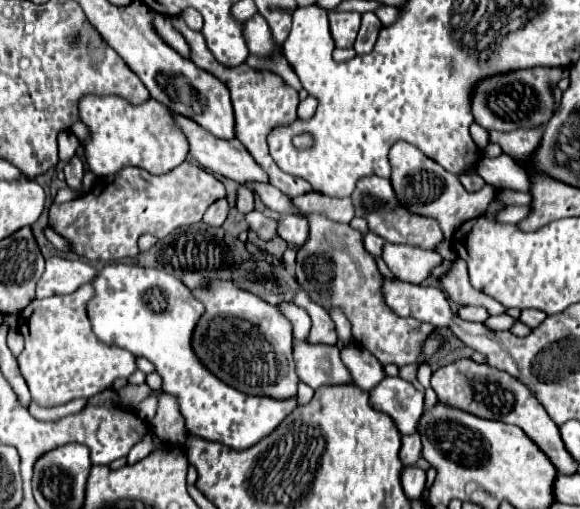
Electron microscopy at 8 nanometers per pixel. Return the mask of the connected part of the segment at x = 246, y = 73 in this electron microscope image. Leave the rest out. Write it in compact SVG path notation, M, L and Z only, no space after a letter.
M171 17L171 21L173 21L173 27L187 39L187 43L191 47L191 61L197 67L201 67L201 69L209 71L211 75L215 75L217 79L221 79L229 87L231 103L233 103L233 111L235 111L235 137L245 145L245 149L249 149L249 155L257 161L257 165L261 165L261 169L265 169L265 173L269 177L269 183L275 185L281 193L285 193L289 199L297 197L297 195L303 195L303 193L309 193L311 185L305 179L287 175L275 165L275 161L269 155L267 143L265 143L265 137L273 127L287 125L287 123L295 121L297 105L299 105L299 93L293 87L285 85L283 79L277 77L271 71L255 71L245 63L241 63L237 67L221 65L213 57L213 53L209 51L207 43L205 43L205 39L203 39L203 35L199 31L189 29L181 17Z

